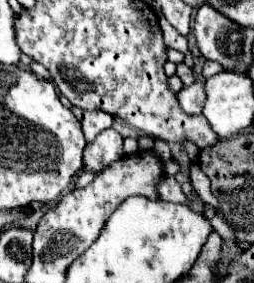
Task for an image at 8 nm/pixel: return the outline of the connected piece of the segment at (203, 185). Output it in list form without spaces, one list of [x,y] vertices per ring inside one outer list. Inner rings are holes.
[[[191,163],[191,165],[189,165],[189,177],[191,177],[193,189],[197,191],[197,195],[199,195],[207,205],[219,209],[219,203],[217,203],[217,199],[211,195],[211,189],[209,189],[209,177],[199,169],[197,163]]]

